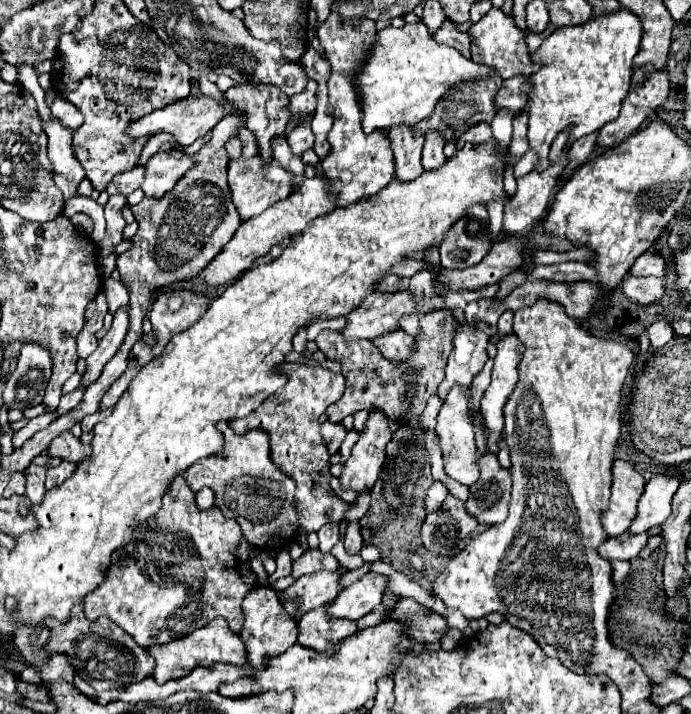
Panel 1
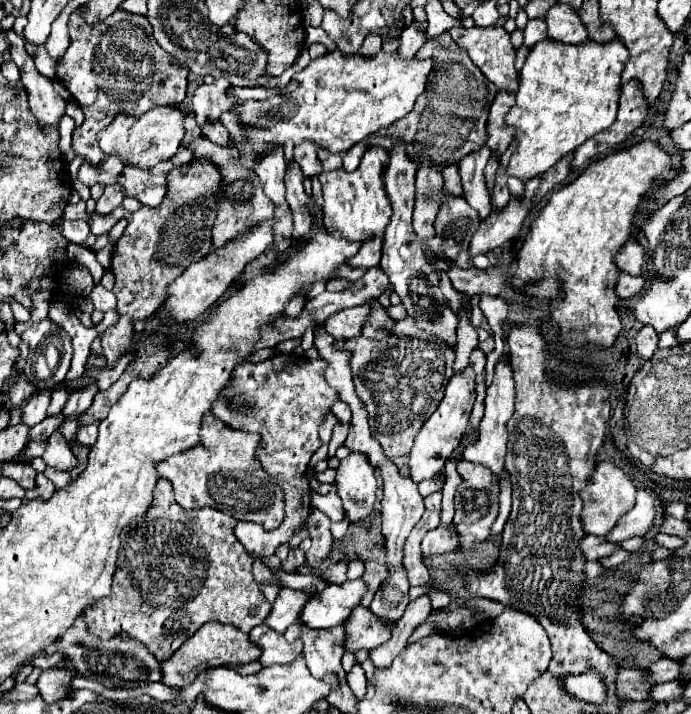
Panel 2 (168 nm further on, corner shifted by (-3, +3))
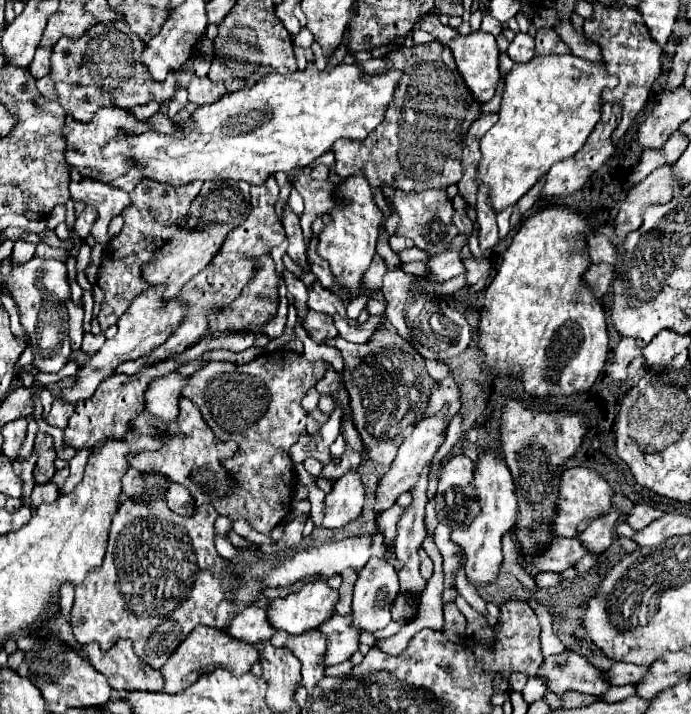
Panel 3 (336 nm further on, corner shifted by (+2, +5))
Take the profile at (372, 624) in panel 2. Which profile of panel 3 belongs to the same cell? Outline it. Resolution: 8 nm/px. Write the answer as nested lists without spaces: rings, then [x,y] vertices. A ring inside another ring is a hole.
[[[333,614],[327,622],[319,624],[319,632],[327,636],[325,650],[325,666],[335,666],[351,658],[355,650],[359,650],[359,632],[351,628],[351,616]]]

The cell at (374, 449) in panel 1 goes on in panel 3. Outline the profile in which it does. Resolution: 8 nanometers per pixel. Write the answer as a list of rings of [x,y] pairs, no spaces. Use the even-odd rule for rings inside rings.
[[[351,470],[343,478],[339,478],[333,486],[333,492],[325,498],[325,510],[323,510],[323,528],[341,528],[355,520],[365,504],[365,488],[359,480],[357,470]]]

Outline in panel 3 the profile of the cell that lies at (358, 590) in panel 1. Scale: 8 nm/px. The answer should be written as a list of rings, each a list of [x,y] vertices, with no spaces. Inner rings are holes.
[[[307,582],[301,590],[269,602],[269,624],[275,630],[285,630],[293,636],[315,630],[323,620],[333,616],[337,600],[339,592],[331,590],[325,582]]]

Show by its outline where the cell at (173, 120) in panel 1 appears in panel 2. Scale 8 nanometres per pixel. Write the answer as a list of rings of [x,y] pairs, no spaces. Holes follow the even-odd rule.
[[[156,106],[152,110],[148,110],[142,116],[126,116],[126,114],[118,114],[114,118],[114,122],[102,130],[98,134],[98,142],[100,148],[108,154],[108,156],[118,156],[122,158],[126,164],[136,164],[136,166],[144,166],[144,168],[152,168],[162,160],[172,158],[178,152],[178,146],[186,134],[184,128],[184,112],[176,106]]]

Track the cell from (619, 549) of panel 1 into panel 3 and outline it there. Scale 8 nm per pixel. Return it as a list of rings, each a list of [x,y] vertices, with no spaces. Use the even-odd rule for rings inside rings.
[[[553,538],[549,548],[543,548],[541,554],[533,554],[533,558],[521,558],[521,566],[531,576],[541,572],[563,572],[571,568],[587,550],[579,544],[577,538]]]

